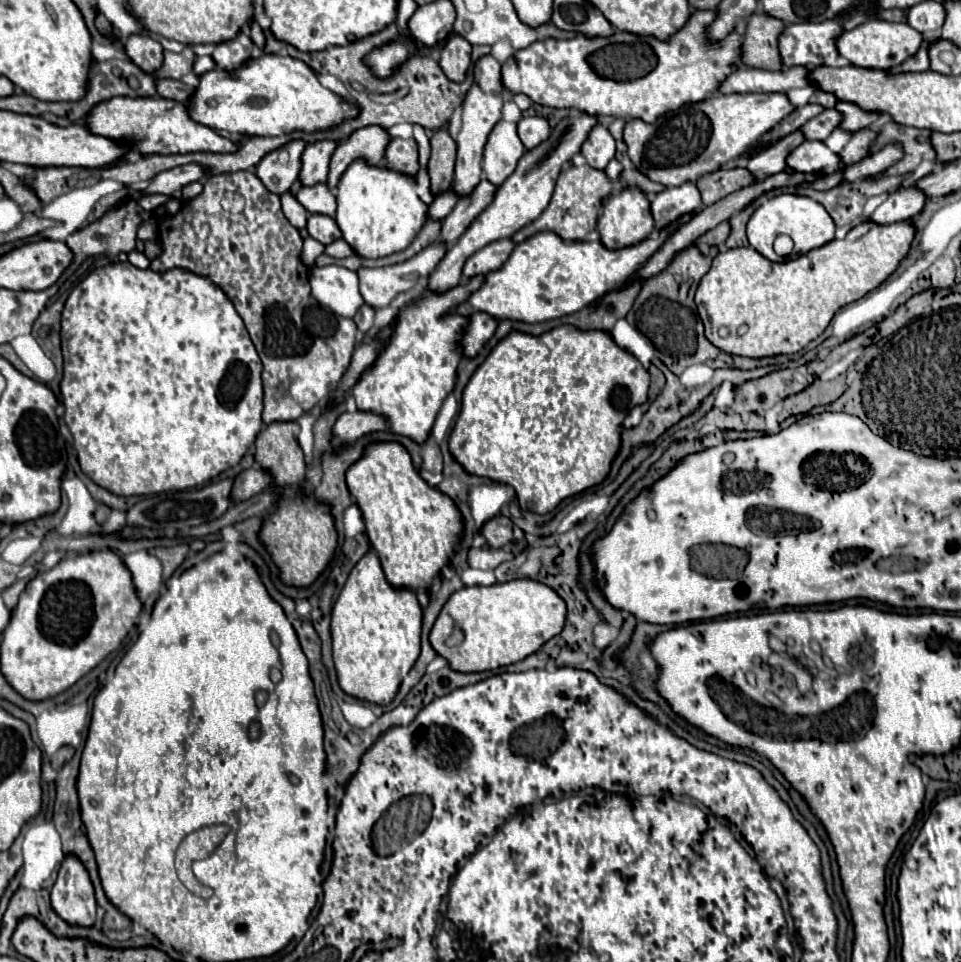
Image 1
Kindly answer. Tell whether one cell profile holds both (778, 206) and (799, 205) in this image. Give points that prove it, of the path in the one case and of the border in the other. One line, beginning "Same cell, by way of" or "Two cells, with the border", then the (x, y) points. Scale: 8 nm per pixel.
Same cell, by way of (796, 209)

